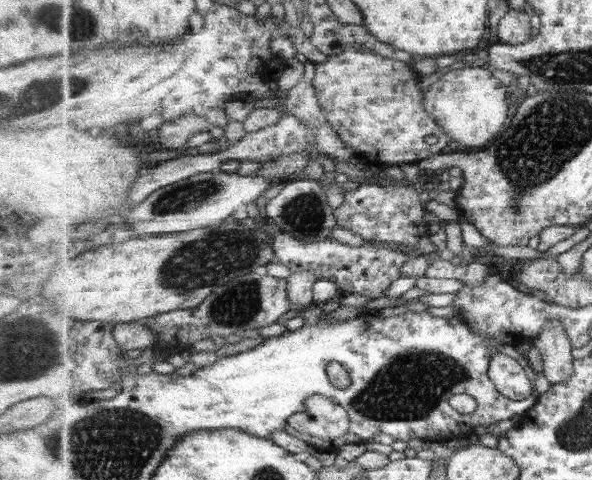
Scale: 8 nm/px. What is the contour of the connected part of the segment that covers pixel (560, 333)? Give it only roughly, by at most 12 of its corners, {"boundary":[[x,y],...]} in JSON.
{"boundary":[[550,319],[534,347],[543,376],[560,385],[575,373],[572,342]]}

